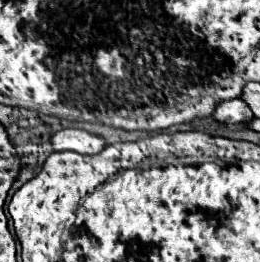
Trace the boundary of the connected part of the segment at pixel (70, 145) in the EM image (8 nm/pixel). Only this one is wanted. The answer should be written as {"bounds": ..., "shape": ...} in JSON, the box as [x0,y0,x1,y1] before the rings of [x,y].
{"bounds":[50,129,104,155],"shape":[[[62,129],[50,137],[50,145],[54,151],[74,151],[80,155],[94,155],[102,151],[104,141],[82,129]]]}

